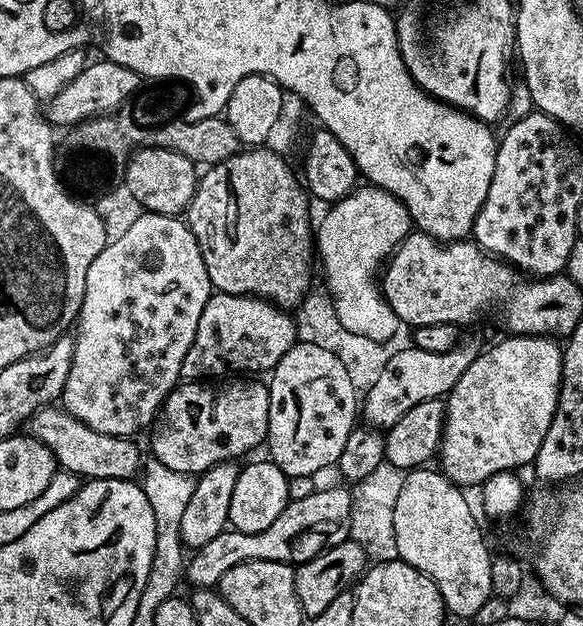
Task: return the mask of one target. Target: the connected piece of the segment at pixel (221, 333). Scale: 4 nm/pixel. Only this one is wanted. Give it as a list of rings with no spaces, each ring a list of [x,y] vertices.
[[[220,292],[211,295],[204,306],[204,314],[200,314],[196,338],[192,338],[188,354],[184,354],[181,379],[202,382],[207,379],[205,376],[229,377],[229,372],[266,374],[275,368],[284,354],[288,354],[295,342],[295,317],[289,311],[258,296],[233,296]]]

